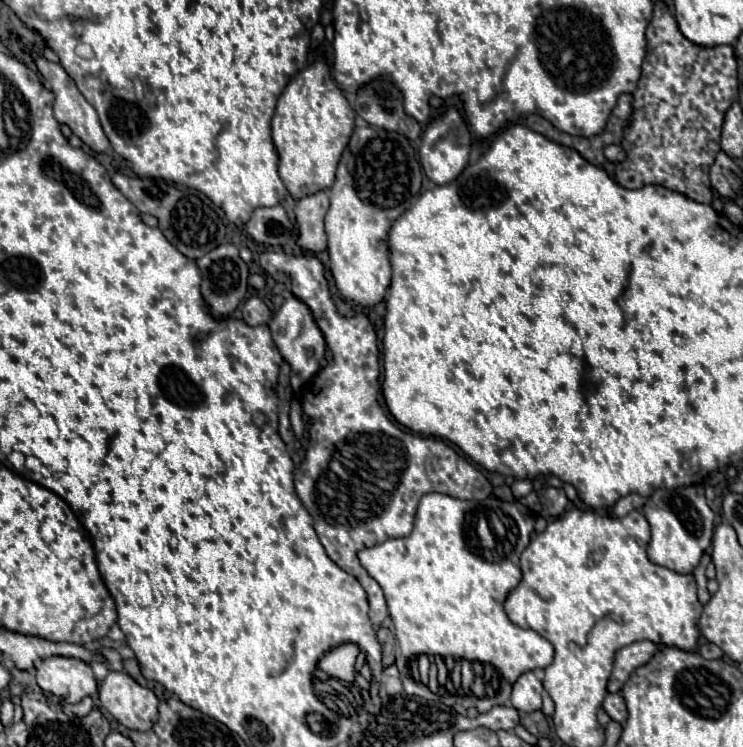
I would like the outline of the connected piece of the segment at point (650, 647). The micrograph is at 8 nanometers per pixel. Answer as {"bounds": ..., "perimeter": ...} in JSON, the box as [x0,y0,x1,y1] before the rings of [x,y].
{"bounds":[607,641,655,693],"perimeter":[[[637,641],[631,643],[623,649],[619,649],[615,653],[615,661],[613,661],[613,671],[607,683],[607,691],[609,693],[619,693],[623,683],[627,681],[627,677],[639,667],[645,665],[655,653],[655,643],[651,641]]]}

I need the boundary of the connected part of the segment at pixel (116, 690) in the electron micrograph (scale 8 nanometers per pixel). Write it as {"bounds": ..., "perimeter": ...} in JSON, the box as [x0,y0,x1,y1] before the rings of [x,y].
{"bounds":[99,671,157,731],"perimeter":[[[109,671],[99,687],[99,699],[123,727],[149,731],[157,723],[157,697],[151,689],[141,687],[127,673]]]}

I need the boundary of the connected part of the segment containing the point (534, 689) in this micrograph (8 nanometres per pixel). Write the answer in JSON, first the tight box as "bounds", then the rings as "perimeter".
{"bounds":[511,671,543,713],"perimeter":[[[529,671],[529,673],[523,673],[515,681],[513,693],[511,693],[511,703],[517,711],[533,713],[533,711],[541,709],[541,693],[543,693],[541,681],[535,677],[533,671]]]}

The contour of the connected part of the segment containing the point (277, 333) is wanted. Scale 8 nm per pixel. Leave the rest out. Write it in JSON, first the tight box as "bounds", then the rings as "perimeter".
{"bounds":[269,297,325,391],"perimeter":[[[289,297],[281,305],[281,309],[269,321],[269,329],[271,329],[277,349],[291,365],[291,387],[297,391],[319,371],[319,361],[323,359],[323,353],[325,353],[323,333],[321,333],[321,329],[317,329],[311,309],[297,297]]]}

